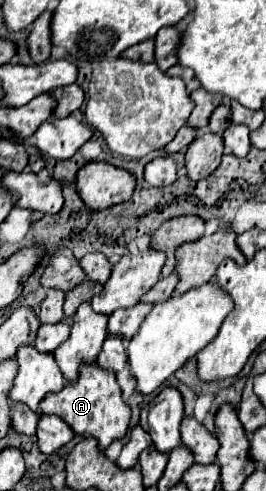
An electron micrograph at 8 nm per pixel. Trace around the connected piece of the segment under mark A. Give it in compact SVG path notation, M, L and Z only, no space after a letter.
M86 365L80 371L80 377L74 385L64 385L60 393L46 395L40 403L40 413L58 415L62 421L70 425L76 435L94 437L98 441L98 449L104 451L112 441L122 439L130 421L130 407L122 401L122 391L116 383L116 373L100 369L96 365Z

